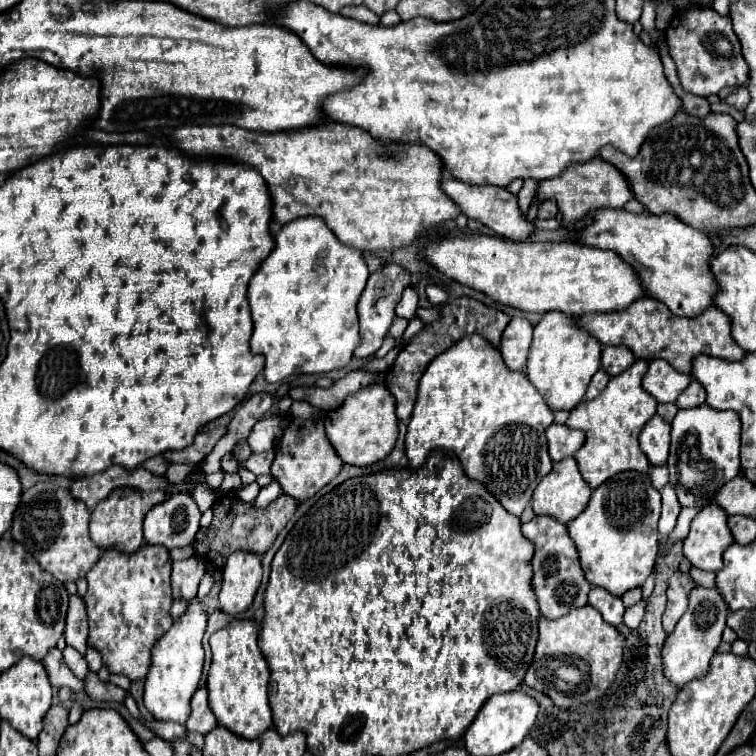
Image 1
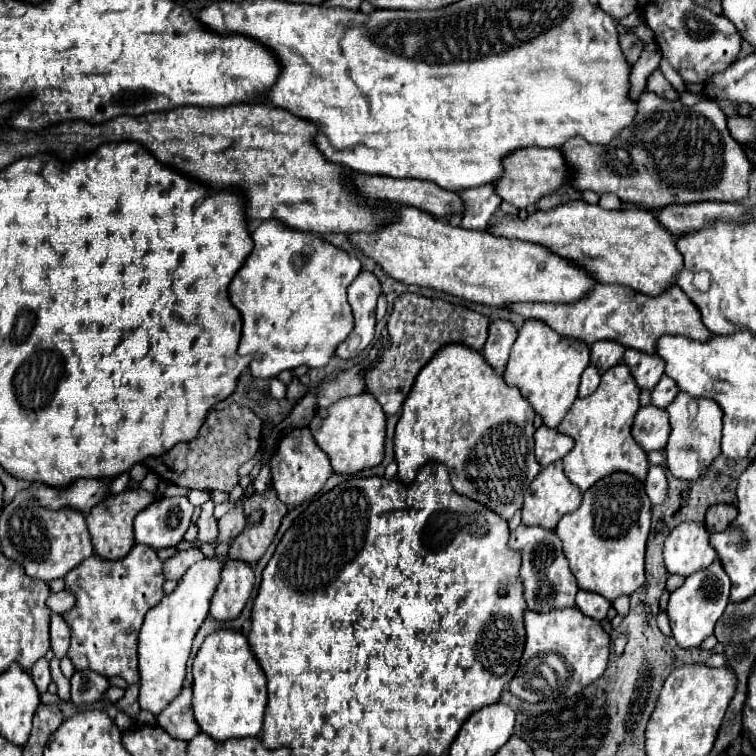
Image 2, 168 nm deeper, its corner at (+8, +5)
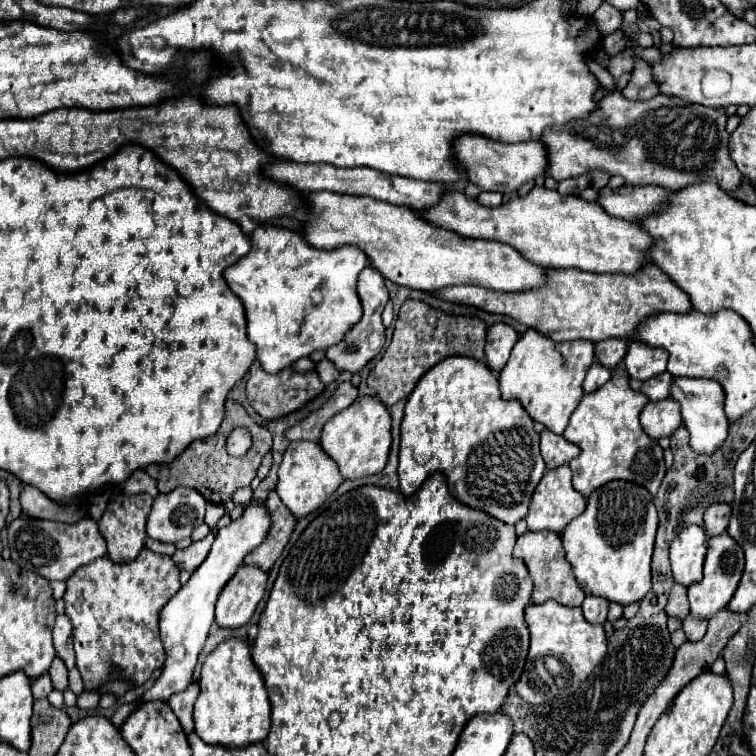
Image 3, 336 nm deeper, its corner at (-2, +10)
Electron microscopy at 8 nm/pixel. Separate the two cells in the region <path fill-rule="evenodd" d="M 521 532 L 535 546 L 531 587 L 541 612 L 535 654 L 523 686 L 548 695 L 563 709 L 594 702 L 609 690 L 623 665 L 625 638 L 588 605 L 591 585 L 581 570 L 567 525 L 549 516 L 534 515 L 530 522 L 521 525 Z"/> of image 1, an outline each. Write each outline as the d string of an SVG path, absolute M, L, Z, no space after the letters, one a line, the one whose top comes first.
M534 515L530 522L521 525L521 532L535 546L531 561L531 587L538 601L541 615L555 620L569 614L572 610L587 606L591 585L581 570L576 546L571 542L567 525L549 516Z
M590 605L555 620L541 615L535 654L526 671L524 688L548 695L556 706L563 709L578 708L600 699L623 665L625 638L616 629Z

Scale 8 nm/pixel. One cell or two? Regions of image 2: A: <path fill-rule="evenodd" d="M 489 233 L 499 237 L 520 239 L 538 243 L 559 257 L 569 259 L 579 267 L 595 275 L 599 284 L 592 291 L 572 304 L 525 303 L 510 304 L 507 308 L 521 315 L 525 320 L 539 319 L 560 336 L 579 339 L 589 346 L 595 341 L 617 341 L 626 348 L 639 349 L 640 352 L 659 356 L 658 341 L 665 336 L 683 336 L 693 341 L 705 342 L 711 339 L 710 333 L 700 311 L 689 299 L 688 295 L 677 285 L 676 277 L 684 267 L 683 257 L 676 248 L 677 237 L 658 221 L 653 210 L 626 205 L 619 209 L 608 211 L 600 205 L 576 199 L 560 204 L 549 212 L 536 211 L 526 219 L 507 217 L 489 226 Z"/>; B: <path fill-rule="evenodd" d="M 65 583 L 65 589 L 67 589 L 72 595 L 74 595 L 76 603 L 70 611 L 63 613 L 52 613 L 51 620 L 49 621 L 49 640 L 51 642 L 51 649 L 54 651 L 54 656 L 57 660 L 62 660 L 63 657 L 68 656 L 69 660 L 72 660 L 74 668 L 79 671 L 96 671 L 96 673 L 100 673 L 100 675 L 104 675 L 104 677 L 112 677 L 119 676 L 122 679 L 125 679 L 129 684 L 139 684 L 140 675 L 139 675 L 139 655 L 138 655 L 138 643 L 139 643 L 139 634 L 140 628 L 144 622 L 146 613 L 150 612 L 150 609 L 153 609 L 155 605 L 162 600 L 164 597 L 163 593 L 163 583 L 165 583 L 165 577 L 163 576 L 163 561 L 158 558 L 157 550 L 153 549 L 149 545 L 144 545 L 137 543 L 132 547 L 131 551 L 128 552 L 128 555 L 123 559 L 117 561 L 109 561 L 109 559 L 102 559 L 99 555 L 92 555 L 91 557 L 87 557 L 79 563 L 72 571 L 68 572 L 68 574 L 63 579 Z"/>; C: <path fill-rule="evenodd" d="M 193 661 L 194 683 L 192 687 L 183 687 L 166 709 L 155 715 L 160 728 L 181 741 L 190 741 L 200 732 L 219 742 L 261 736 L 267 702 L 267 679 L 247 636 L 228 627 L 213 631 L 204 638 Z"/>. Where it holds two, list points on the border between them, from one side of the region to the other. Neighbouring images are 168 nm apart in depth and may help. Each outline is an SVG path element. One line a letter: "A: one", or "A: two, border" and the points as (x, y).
A: two, border (599, 283), (622, 284), (654, 297), (676, 285)
B: two, border (63, 615), (63, 619), (71, 631), (67, 655)
C: two, border (192, 687), (191, 709), (201, 731)

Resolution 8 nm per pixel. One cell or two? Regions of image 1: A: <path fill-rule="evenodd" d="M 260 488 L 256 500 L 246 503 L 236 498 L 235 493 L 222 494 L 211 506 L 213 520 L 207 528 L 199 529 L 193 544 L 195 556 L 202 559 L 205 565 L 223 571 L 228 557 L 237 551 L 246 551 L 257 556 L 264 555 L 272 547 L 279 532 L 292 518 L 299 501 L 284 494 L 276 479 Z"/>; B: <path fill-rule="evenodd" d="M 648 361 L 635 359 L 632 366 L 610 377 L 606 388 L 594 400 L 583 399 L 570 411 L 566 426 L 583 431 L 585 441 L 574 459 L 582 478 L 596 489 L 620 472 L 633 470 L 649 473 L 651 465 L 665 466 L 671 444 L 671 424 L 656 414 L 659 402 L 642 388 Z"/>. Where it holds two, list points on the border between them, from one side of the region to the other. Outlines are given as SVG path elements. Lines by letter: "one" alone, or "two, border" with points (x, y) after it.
A: two, border (282, 493), (263, 508), (254, 507), (251, 503)
B: two, border (655, 413), (642, 426), (638, 434), (638, 445), (650, 465)

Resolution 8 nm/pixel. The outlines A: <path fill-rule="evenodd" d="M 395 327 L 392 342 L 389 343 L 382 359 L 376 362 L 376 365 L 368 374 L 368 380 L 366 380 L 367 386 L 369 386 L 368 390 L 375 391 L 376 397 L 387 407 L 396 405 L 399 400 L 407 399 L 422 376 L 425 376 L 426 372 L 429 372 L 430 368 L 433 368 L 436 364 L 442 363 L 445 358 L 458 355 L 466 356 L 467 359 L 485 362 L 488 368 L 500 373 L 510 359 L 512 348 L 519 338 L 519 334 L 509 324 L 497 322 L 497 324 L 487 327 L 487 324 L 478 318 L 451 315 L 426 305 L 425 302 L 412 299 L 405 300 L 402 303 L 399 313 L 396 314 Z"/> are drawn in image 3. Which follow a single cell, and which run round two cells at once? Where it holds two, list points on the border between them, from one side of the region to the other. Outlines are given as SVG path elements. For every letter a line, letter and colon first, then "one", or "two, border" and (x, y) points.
A: two, border (487, 327), (483, 343), (484, 361)

